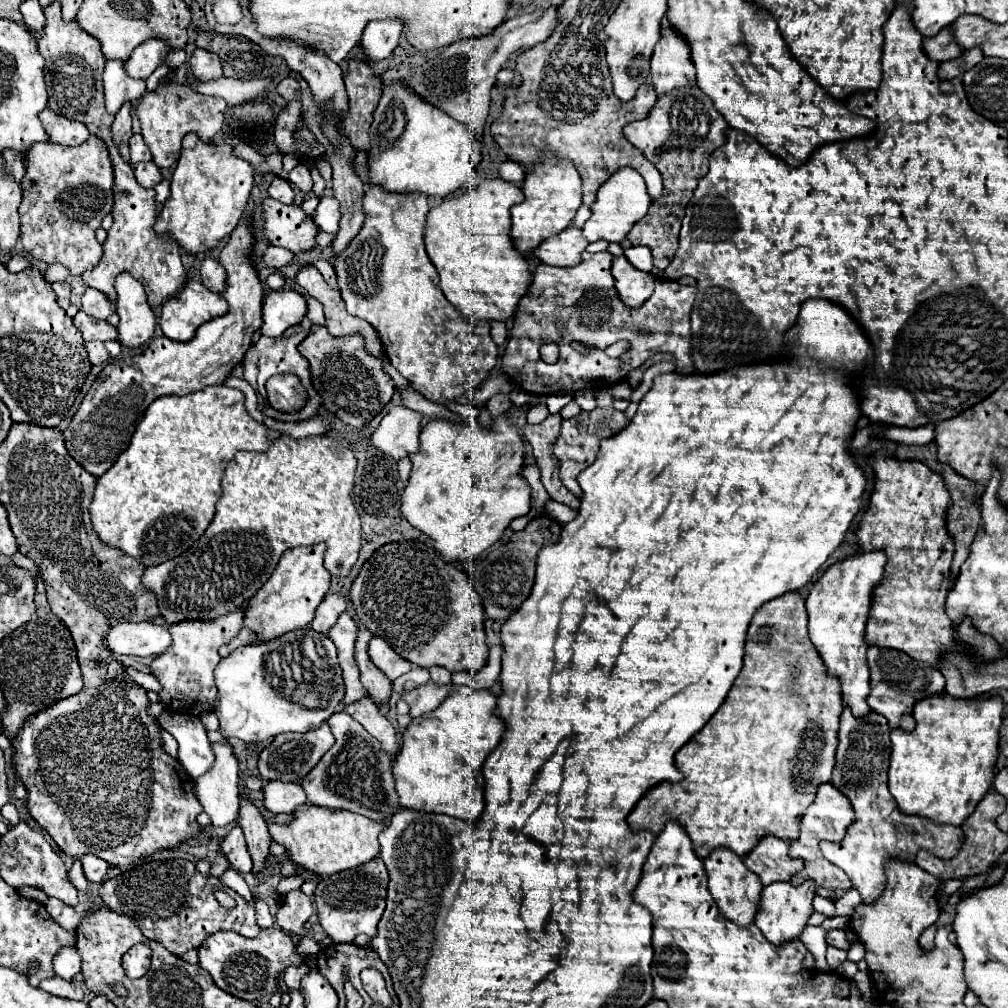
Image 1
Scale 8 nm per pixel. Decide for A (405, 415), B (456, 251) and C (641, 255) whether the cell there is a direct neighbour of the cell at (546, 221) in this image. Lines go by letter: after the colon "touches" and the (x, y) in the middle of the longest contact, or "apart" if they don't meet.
A: apart
B: touches (510, 222)
C: apart

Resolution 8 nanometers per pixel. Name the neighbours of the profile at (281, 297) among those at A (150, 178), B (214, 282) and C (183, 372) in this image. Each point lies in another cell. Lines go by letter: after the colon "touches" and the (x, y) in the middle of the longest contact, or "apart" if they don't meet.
A: apart
B: apart
C: touches (260, 314)

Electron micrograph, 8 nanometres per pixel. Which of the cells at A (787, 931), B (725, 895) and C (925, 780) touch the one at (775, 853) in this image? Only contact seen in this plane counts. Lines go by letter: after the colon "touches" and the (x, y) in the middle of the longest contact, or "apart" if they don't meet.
A: touches (777, 880)
B: touches (752, 871)
C: apart

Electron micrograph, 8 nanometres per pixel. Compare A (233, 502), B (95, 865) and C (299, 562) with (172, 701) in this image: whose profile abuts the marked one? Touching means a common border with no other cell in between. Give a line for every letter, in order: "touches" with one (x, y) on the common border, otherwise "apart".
A: touches (207, 619)
B: apart
C: touches (244, 615)

